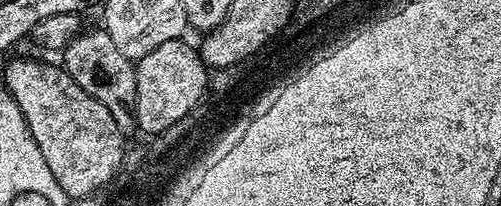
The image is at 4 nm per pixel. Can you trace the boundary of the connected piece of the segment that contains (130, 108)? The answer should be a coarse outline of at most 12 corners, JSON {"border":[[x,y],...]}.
{"border":[[102,28],[62,51],[62,69],[124,122],[136,112],[133,59]]}

